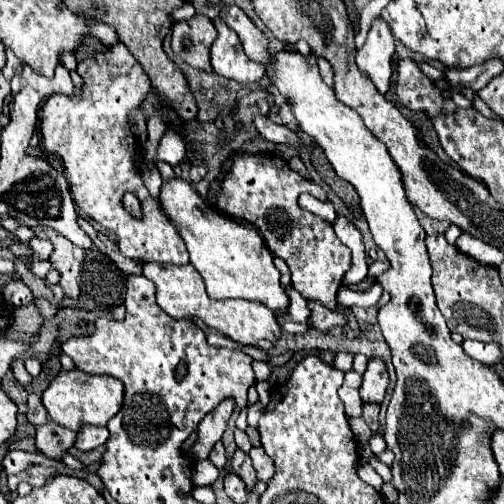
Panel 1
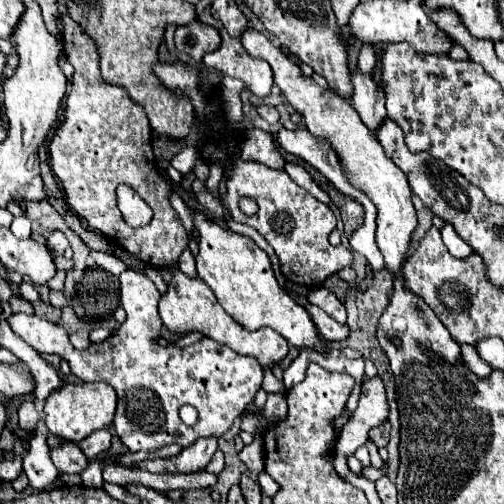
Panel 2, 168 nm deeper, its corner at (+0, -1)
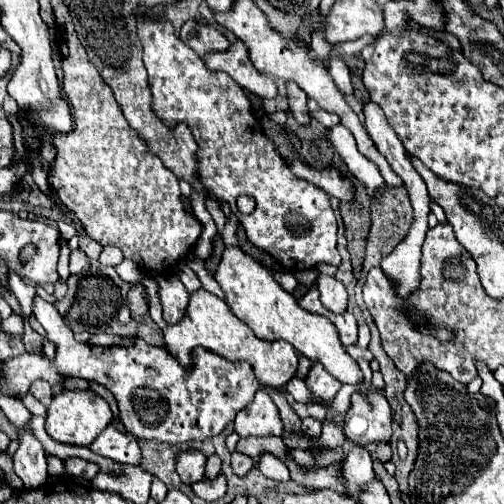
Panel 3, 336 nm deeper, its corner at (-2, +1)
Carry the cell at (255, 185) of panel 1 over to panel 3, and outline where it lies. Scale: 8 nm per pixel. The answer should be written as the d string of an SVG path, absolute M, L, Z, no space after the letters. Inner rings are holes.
M139 16L137 30L143 44L143 62L149 72L149 88L153 94L151 110L171 130L177 124L187 124L191 128L195 142L199 144L197 158L199 158L199 172L205 186L213 192L217 200L225 200L231 206L231 212L245 226L249 242L269 252L289 272L309 270L317 266L319 262L337 266L341 262L341 256L337 252L337 220L329 202L329 194L317 188L315 184L303 178L297 178L291 172L289 164L279 156L275 144L263 134L259 120L251 114L251 100L247 98L245 90L237 86L225 72L205 70L203 60L197 54L193 54L193 50L189 50L189 46L185 46L175 36L173 24L167 20L167 16L161 16L161 18ZM239 194L249 194L257 200L257 208L251 216L245 216L237 210L235 200Z

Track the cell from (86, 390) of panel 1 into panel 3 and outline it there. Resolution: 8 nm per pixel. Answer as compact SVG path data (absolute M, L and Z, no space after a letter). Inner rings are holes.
M63 390L53 396L53 402L47 410L47 422L45 430L55 442L63 444L75 444L75 446L89 446L95 436L111 422L113 414L109 404L93 394L91 390Z

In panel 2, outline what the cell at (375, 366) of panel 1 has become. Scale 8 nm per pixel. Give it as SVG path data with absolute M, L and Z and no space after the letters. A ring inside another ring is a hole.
M379 376L367 378L361 386L359 394L359 406L349 418L349 422L341 428L341 434L337 438L335 446L335 470L337 474L347 480L349 484L357 482L357 474L351 472L347 466L347 458L367 442L367 432L373 426L379 426L387 420L387 400L385 400L385 388Z

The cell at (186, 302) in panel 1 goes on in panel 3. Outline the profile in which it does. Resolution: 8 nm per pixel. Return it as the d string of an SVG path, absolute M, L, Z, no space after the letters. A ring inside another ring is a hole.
M197 290L197 292L191 294L189 310L179 324L165 326L165 322L161 322L161 308L149 310L149 314L159 324L159 328L163 330L167 350L179 360L179 364L183 368L189 368L189 364L193 364L191 352L195 348L205 348L205 350L215 352L217 356L223 356L223 358L233 360L233 362L235 360L249 362L259 384L271 386L279 392L285 392L287 382L297 372L297 360L299 358L297 358L293 346L289 346L285 342L261 342L245 322L235 318L235 314L229 310L229 306L221 298L217 298L215 294L211 294L207 290Z

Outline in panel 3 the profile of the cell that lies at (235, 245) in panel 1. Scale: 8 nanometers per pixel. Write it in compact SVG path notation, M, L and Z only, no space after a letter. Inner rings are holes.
M225 248L215 272L215 280L225 292L231 312L239 320L243 320L255 332L257 338L265 342L273 342L273 340L289 342L299 354L307 356L313 362L321 362L323 368L329 374L333 374L341 384L363 382L363 372L359 364L345 352L337 328L331 322L325 322L325 318L317 318L317 314L309 314L307 310L301 310L297 300L279 286L273 274L257 260L249 258L241 248Z

